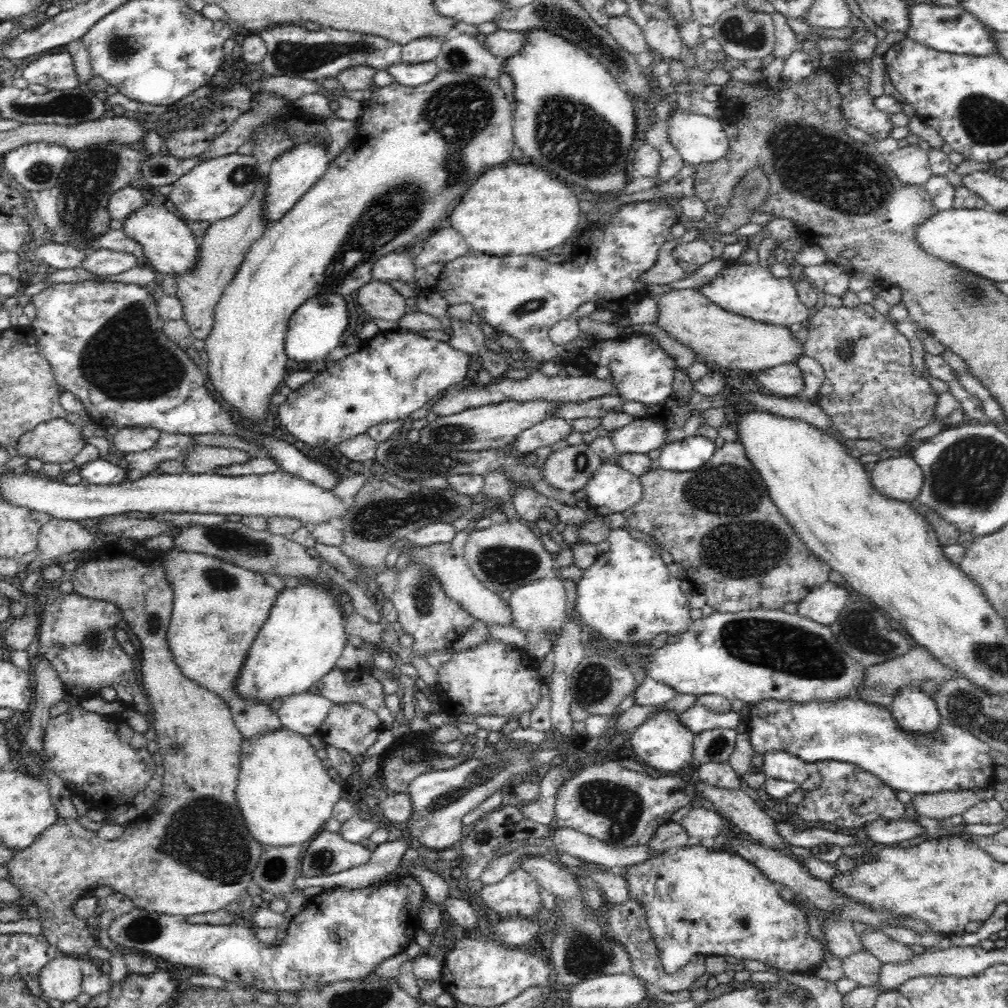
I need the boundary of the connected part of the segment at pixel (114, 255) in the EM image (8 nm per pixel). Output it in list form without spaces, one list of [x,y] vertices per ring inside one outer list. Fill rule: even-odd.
[[[101,249],[87,252],[82,268],[98,276],[122,274],[137,265],[137,258],[131,253]]]

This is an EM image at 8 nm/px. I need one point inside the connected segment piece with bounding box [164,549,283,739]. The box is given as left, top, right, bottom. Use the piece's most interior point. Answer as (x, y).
(218, 607)

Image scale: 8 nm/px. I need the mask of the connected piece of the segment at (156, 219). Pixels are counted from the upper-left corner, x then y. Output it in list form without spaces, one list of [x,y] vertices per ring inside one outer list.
[[[150,203],[134,210],[123,223],[126,236],[144,247],[144,256],[150,261],[153,270],[158,270],[158,275],[174,274],[175,278],[183,278],[201,263],[201,246],[194,234],[186,222],[168,212],[164,206],[152,206]]]

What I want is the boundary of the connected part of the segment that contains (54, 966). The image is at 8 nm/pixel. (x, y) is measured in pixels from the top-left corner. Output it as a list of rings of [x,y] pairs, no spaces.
[[[64,954],[49,960],[38,978],[43,998],[60,1002],[76,1000],[83,993],[81,963],[77,957]]]

